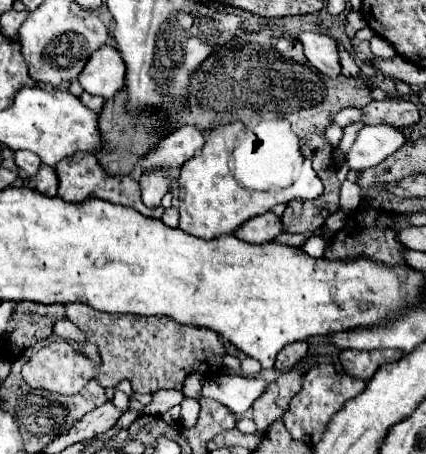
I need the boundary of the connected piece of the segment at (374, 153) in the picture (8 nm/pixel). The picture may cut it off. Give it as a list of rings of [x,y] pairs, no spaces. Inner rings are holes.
[[[389,124],[365,126],[361,128],[355,144],[347,154],[347,164],[353,170],[367,170],[383,162],[387,156],[399,150],[405,142],[407,138],[399,128],[393,128]]]

